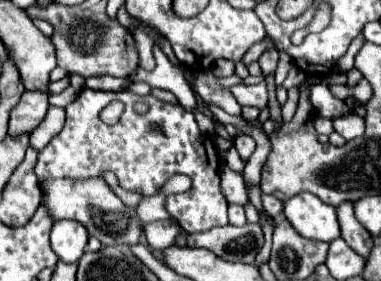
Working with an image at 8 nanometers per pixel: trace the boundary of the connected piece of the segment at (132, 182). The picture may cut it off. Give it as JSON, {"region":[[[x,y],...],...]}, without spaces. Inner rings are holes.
{"region":[[[84,88],[80,90],[78,98],[66,106],[66,124],[62,132],[56,134],[50,144],[38,154],[34,172],[40,184],[52,178],[102,178],[104,172],[114,172],[118,184],[124,190],[140,192],[144,196],[158,194],[166,180],[174,174],[186,174],[192,180],[192,188],[182,194],[166,196],[166,210],[188,234],[192,234],[228,224],[228,202],[220,192],[218,166],[220,160],[214,144],[202,136],[192,112],[186,111],[180,104],[169,104],[154,96],[142,98],[130,90],[100,92]],[[112,100],[120,100],[124,104],[124,112],[120,116],[120,122],[108,126],[100,120],[100,112]],[[136,102],[146,102],[150,110],[144,116],[136,114]],[[154,124],[160,126],[160,130],[152,130]]]}

